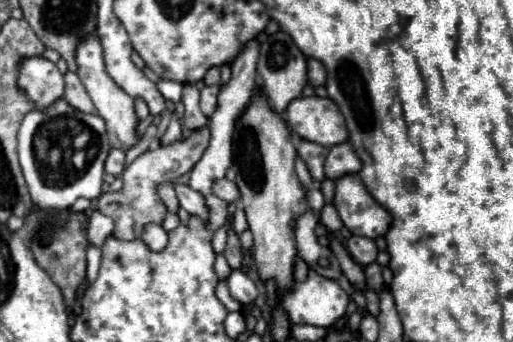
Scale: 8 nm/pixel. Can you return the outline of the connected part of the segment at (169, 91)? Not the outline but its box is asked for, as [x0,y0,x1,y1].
[157,81,183,103]

